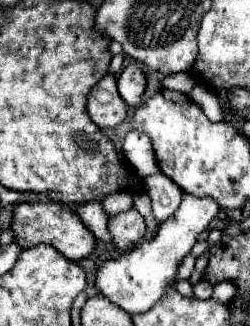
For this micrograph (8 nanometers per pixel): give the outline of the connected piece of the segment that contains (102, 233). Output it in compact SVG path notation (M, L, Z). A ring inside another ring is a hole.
M87 202L87 204L81 204L79 206L79 218L81 222L95 234L95 238L99 242L105 242L109 244L113 238L109 234L109 216L103 212L101 208L101 202Z

